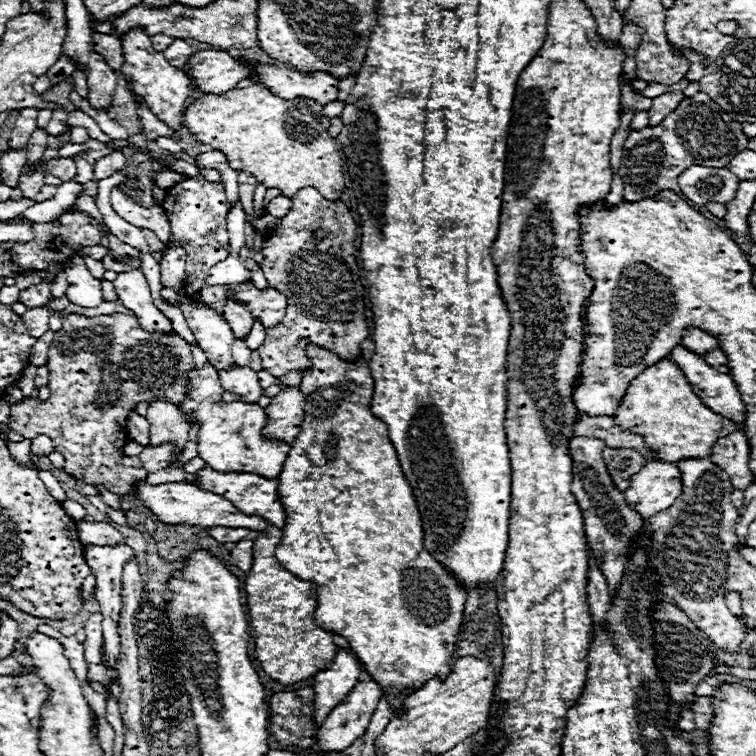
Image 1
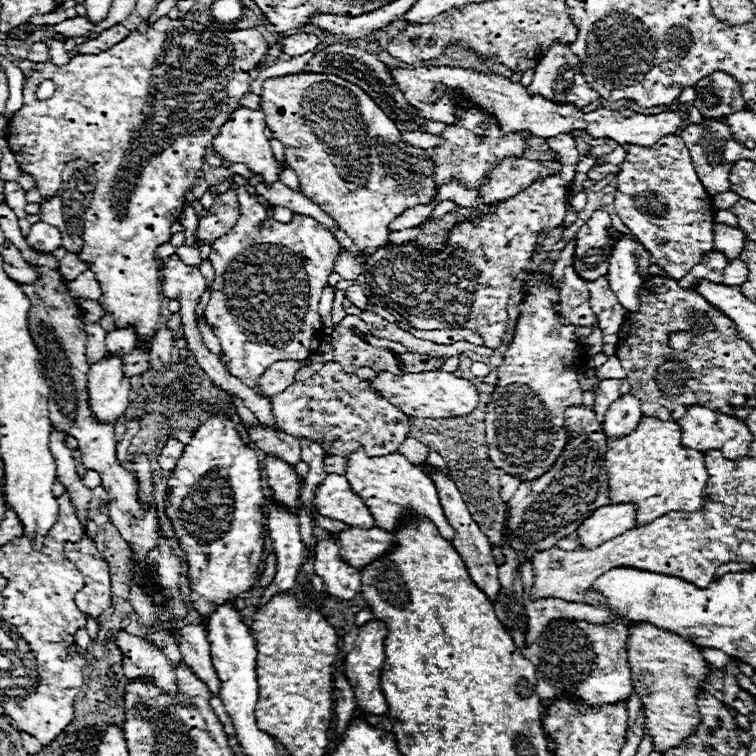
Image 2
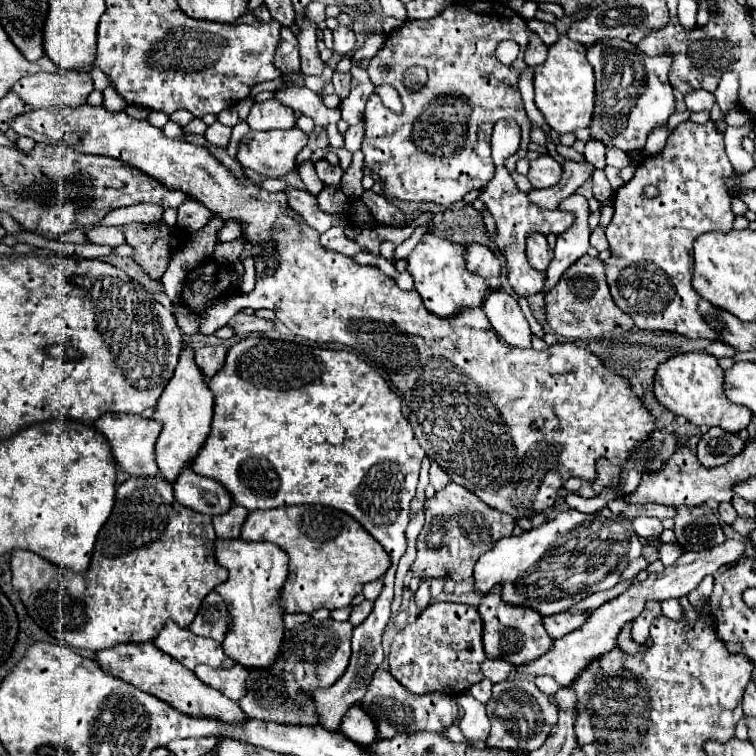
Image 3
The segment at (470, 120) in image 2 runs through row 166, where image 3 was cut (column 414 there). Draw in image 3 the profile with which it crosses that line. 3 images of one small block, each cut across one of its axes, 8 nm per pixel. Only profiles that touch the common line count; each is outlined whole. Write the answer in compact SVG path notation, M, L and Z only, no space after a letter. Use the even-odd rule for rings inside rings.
M244 338L228 350L224 368L208 382L208 386L214 394L214 418L204 446L190 462L194 472L224 484L232 500L248 510L294 504L324 504L338 508L356 518L392 558L392 566L384 574L386 586L374 602L372 614L354 628L352 658L346 672L330 688L316 688L312 692L318 726L334 732L340 728L346 710L364 698L374 672L384 660L382 632L390 620L394 574L396 564L406 550L404 532L408 526L408 506L416 492L424 450L408 420L402 416L398 392L370 364L348 350L324 350L268 338Z

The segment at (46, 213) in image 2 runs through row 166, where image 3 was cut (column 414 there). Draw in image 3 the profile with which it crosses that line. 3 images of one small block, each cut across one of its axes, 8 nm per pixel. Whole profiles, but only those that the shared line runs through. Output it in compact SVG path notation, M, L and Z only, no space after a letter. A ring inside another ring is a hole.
M412 66L412 68L406 70L406 74L404 74L404 84L406 84L406 88L408 88L410 92L418 92L420 88L424 88L424 86L426 86L426 80L428 80L426 70L420 68L420 66Z

